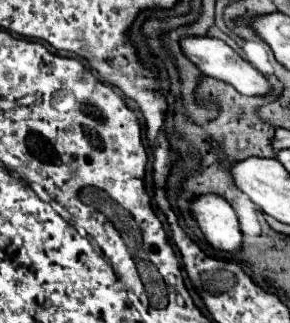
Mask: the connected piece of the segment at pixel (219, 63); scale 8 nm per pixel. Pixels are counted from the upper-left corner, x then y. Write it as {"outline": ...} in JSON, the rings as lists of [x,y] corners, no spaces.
{"outline":[[[204,36],[204,38],[184,38],[180,44],[182,44],[184,54],[186,54],[206,76],[232,84],[240,94],[244,94],[244,96],[266,96],[266,94],[272,92],[272,84],[270,84],[252,64],[248,64],[244,58],[240,58],[226,42],[222,42],[222,40],[218,40],[218,38]]]}

